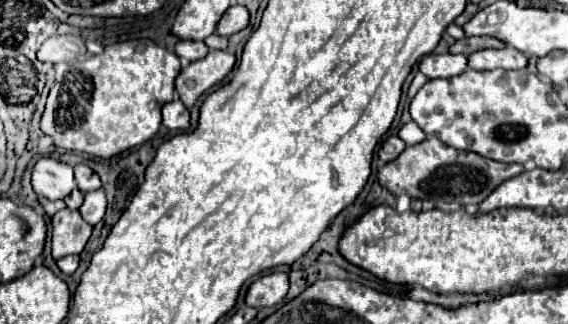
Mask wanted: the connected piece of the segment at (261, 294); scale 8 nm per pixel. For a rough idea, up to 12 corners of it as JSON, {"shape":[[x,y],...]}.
{"shape":[[282,271],[256,279],[248,293],[248,307],[274,307],[288,293]]}

